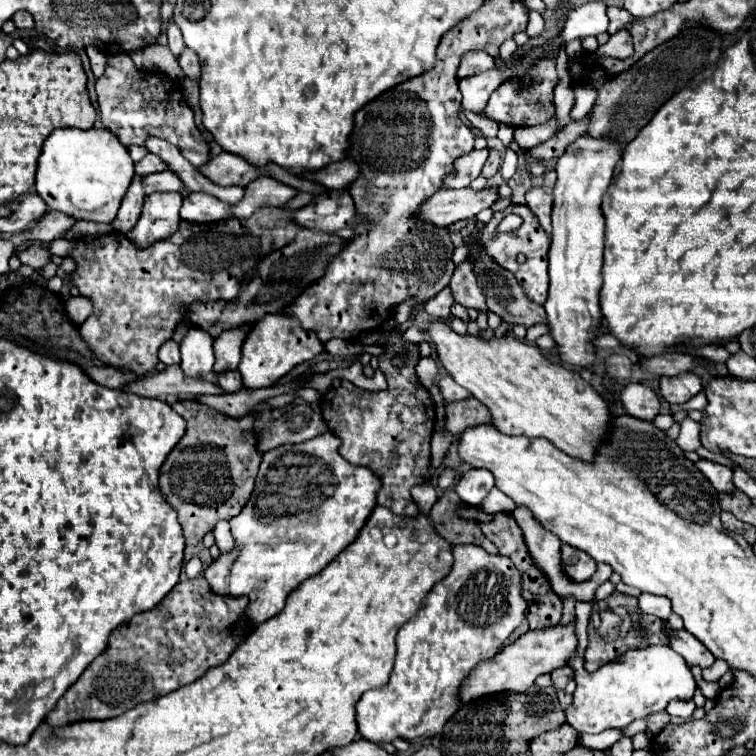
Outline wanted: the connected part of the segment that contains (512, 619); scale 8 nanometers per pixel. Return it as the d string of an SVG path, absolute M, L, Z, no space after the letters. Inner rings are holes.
M468 544L468 546L454 546L454 566L452 566L450 574L432 588L432 592L426 598L424 610L414 620L406 622L400 628L400 632L398 632L398 638L396 638L398 654L396 654L396 664L394 664L394 670L392 670L392 676L390 676L388 684L384 688L374 688L374 690L364 692L362 698L356 704L356 722L358 722L358 732L362 734L362 738L368 740L368 742L374 742L374 744L384 744L384 742L394 742L396 738L404 738L408 742L420 742L422 738L432 738L432 736L440 734L442 728L444 728L444 724L458 712L458 706L460 706L460 688L462 688L464 680L468 678L468 674L474 670L474 666L478 662L490 660L490 658L494 658L496 652L502 650L502 644L506 642L506 638L524 622L526 608L528 608L528 602L522 596L522 578L520 578L520 572L516 570L516 566L512 566L512 562L510 562L508 556L502 556L502 554L492 556L482 546L472 546L472 544Z

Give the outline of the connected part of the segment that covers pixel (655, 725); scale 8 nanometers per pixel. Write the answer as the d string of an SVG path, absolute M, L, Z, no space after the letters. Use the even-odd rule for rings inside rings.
M666 710L648 716L648 730L646 730L646 734L648 734L648 736L658 734L658 732L668 724L668 722L670 722L670 714L668 714Z

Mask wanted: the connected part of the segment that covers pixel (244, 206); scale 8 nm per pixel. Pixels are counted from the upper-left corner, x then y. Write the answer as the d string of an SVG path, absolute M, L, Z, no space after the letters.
M260 176L246 186L246 196L232 206L234 218L250 218L260 206L286 206L298 194L296 188L270 176Z

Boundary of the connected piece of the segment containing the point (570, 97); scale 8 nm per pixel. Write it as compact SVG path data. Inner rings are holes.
M564 50L556 56L556 72L558 72L558 84L554 88L554 104L556 104L556 116L558 116L558 128L566 126L570 122L570 110L574 106L574 88L570 82L570 70L568 70L570 58Z

